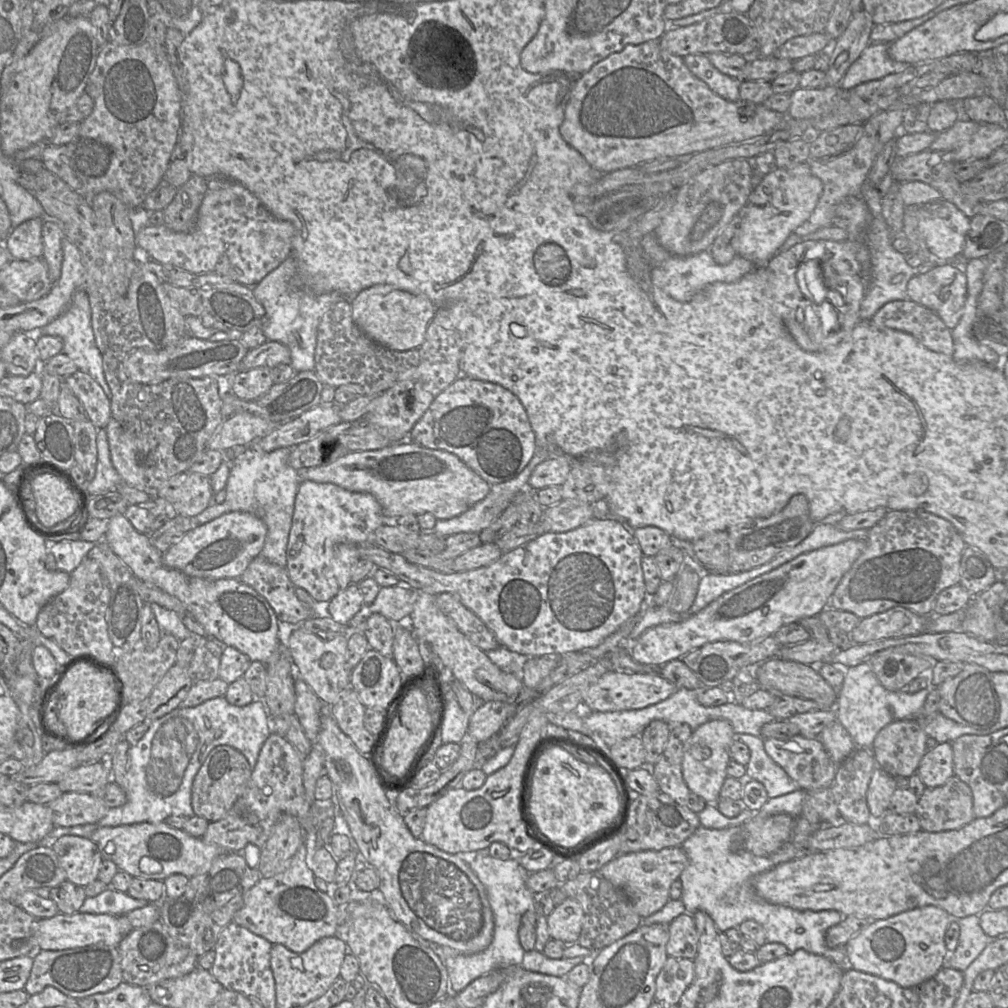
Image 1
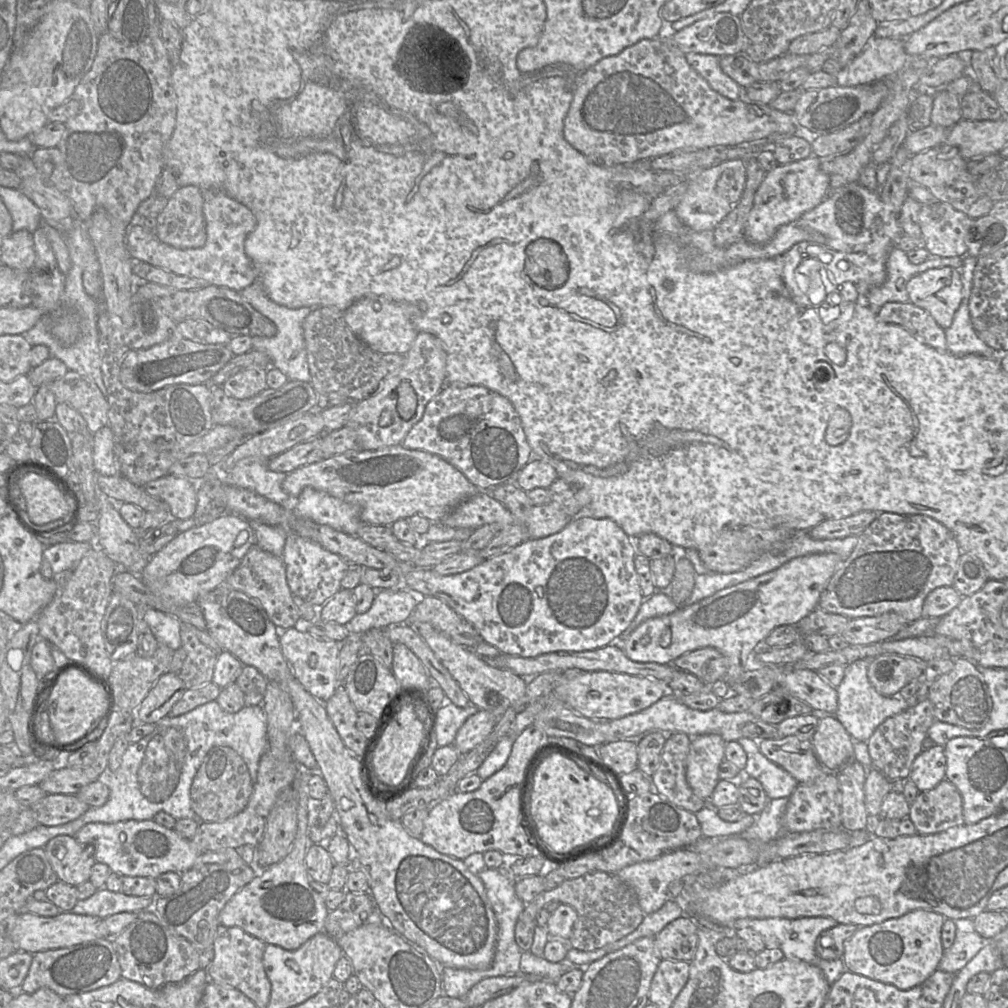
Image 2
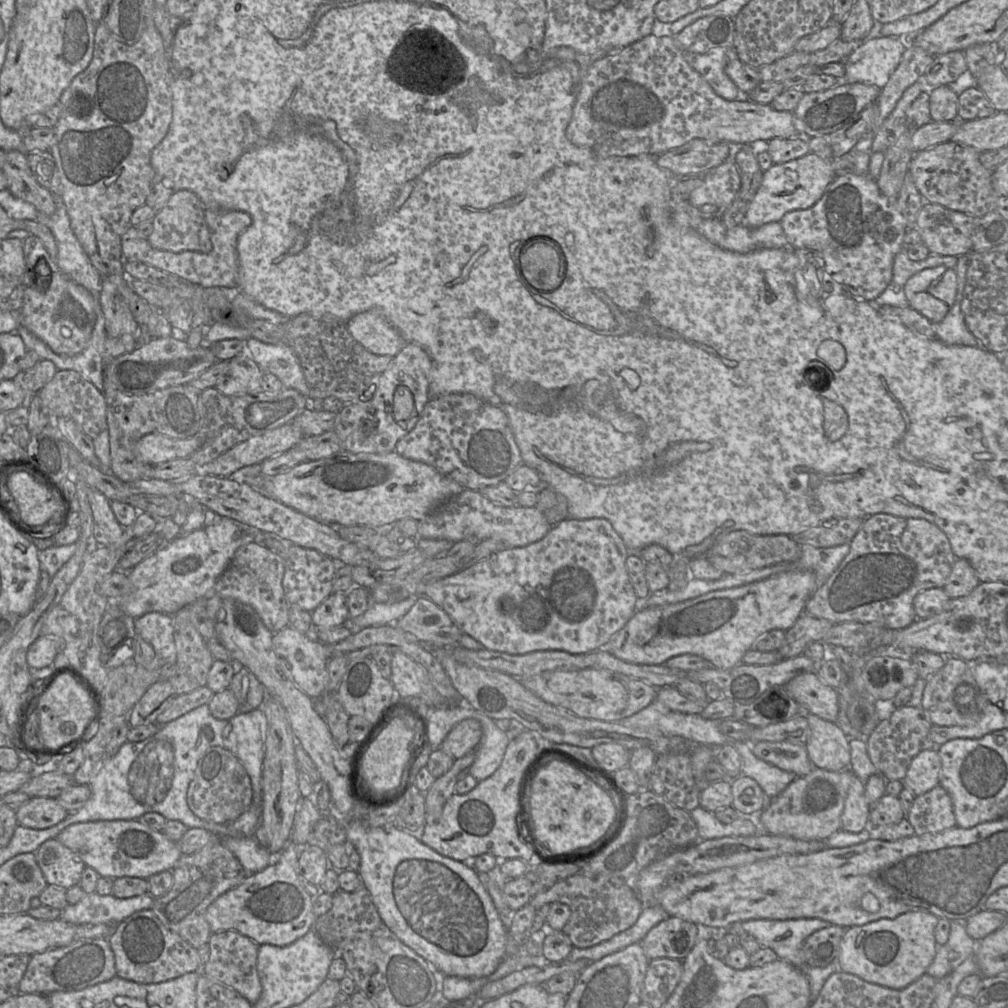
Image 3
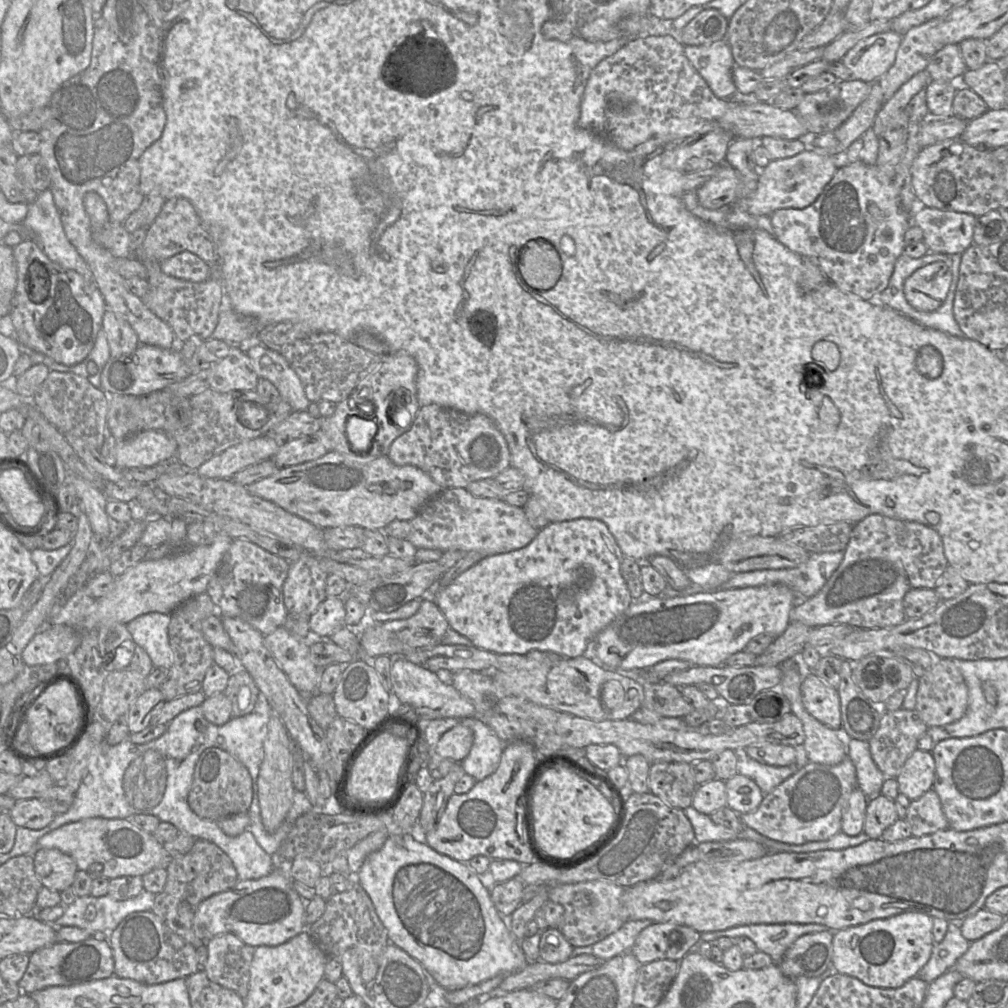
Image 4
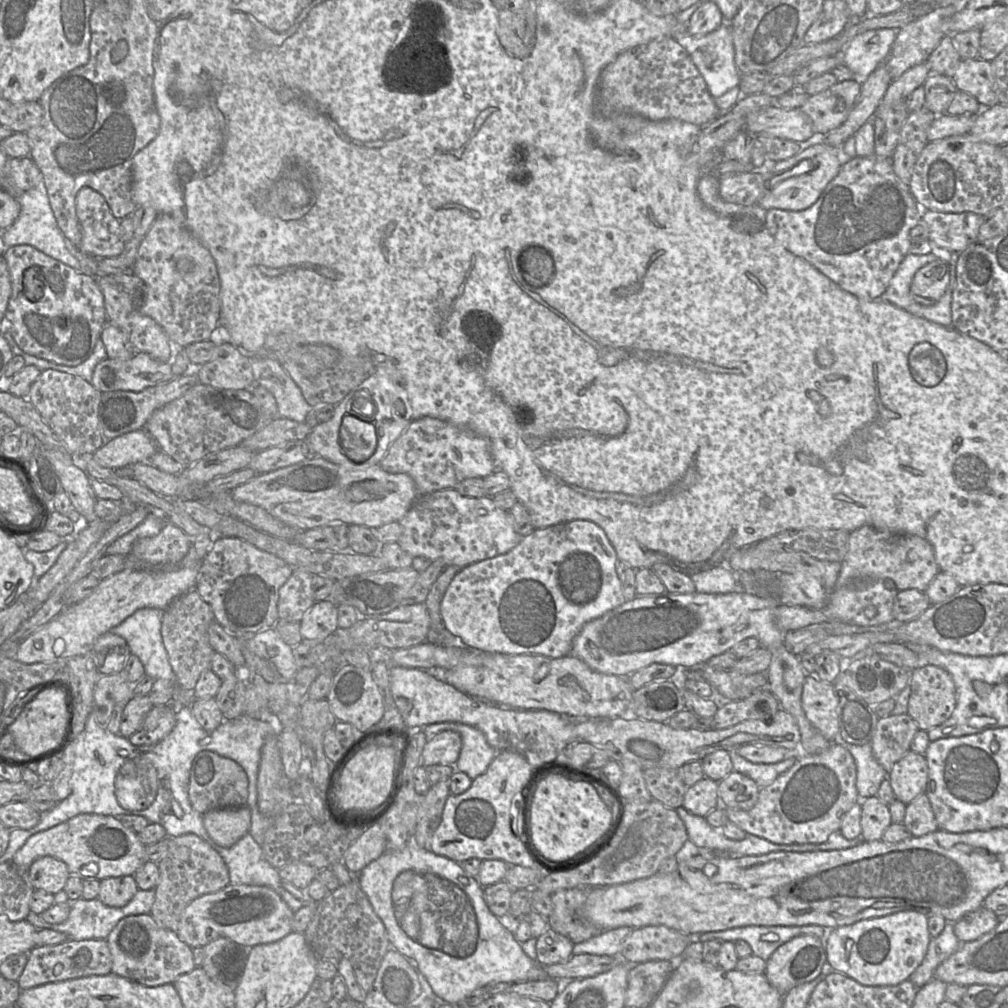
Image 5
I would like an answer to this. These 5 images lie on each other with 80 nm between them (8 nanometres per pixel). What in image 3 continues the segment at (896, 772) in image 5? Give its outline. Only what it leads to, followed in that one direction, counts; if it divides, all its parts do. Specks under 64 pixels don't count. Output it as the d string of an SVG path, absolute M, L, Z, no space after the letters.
M937 748L921 750L908 766L903 786L919 796L939 784L941 760Z

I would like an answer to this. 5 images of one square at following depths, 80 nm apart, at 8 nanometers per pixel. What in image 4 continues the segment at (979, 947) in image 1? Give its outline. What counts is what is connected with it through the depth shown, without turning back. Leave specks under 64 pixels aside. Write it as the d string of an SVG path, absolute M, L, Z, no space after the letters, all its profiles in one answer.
M950 920L943 940L934 942L932 953L928 962L919 971L916 977L931 983L947 971L954 969L957 960L968 950L971 942L961 933L961 920Z

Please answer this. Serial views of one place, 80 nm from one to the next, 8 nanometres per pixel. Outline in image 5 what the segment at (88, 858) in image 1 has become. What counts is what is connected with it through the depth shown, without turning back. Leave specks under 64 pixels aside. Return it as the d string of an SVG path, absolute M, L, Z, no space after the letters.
M43 856L30 865L28 875L35 890L44 890L54 895L63 890L71 874L63 861Z

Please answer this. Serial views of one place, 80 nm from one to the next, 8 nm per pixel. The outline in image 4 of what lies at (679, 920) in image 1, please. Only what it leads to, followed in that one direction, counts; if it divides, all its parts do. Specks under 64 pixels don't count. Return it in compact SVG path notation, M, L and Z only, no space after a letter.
M652 923L639 933L630 952L641 964L661 959L680 961L699 940L700 933L691 927Z

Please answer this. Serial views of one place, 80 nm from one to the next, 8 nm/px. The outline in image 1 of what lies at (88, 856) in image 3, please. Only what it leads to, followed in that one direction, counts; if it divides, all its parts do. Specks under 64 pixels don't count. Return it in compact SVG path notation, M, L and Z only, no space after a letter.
M162 822L101 827L95 830L89 839L97 845L103 860L111 860L119 870L133 878L144 880L164 881L173 874L183 874L191 878L206 872L213 860L222 853L232 853Z

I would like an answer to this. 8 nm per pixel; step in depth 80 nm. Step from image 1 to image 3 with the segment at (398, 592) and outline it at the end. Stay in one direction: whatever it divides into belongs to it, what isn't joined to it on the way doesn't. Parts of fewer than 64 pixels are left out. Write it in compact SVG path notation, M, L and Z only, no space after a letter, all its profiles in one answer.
M413 595L393 604L371 603L367 611L354 619L348 619L343 626L352 634L371 626L394 624L404 617L418 600L420 595Z

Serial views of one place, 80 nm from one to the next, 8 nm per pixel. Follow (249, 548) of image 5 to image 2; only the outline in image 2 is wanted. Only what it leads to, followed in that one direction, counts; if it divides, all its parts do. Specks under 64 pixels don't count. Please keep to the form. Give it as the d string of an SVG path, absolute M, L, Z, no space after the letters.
M255 545L249 549L238 567L226 579L225 585L259 600L269 619L278 629L293 628L302 622L286 580L286 570L282 557L261 550Z

